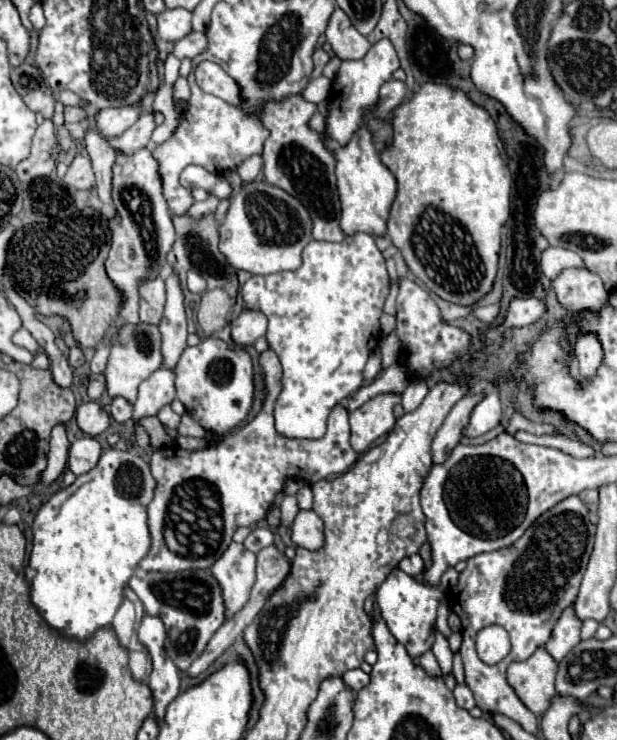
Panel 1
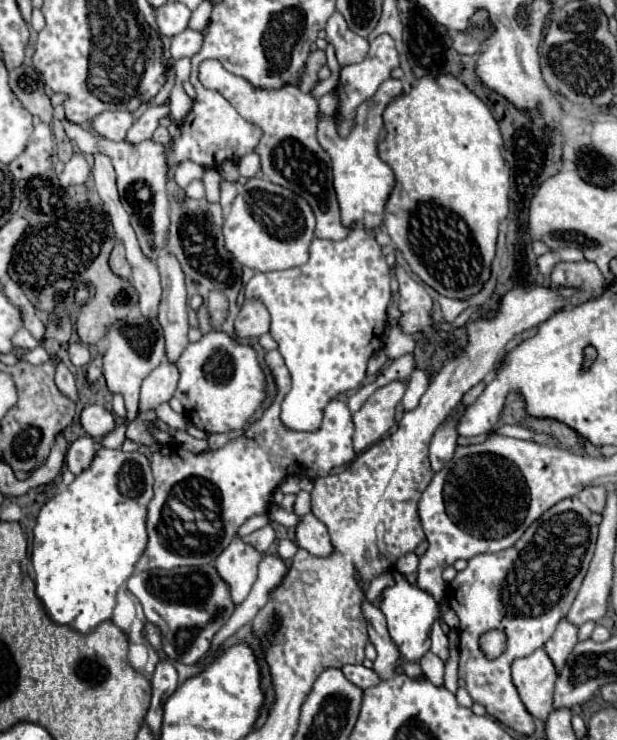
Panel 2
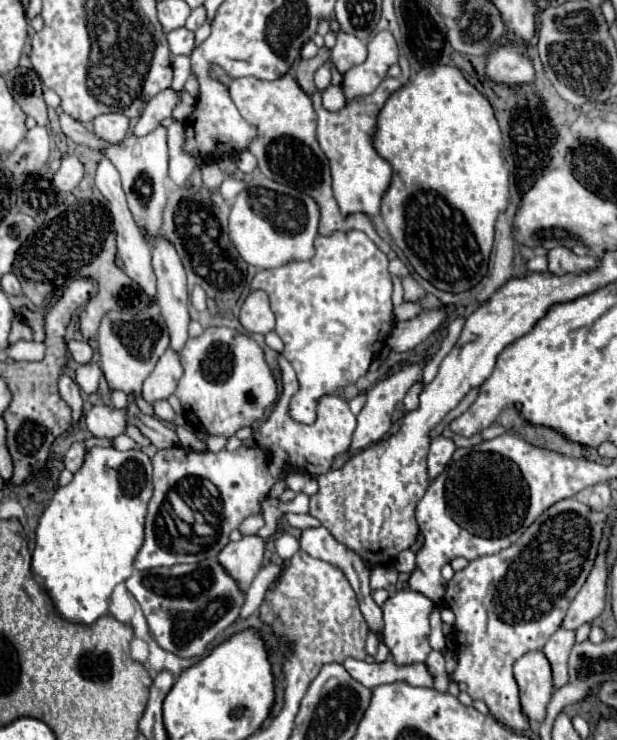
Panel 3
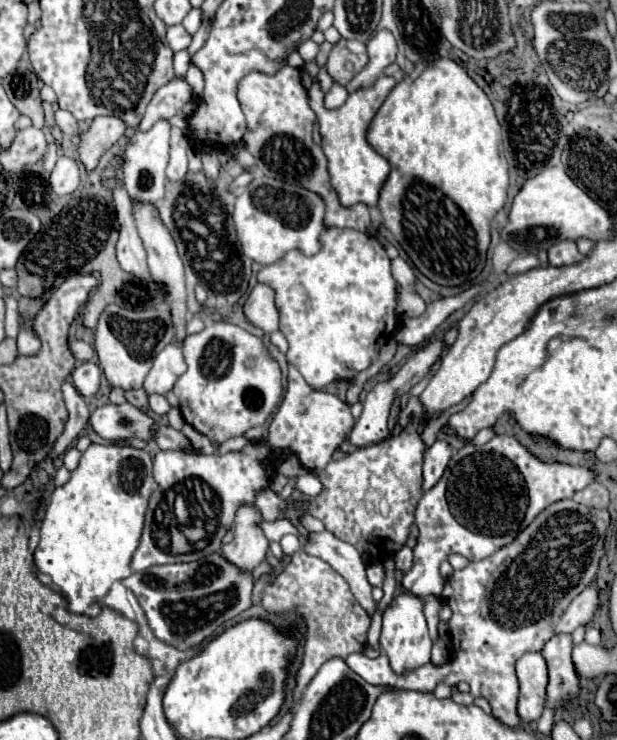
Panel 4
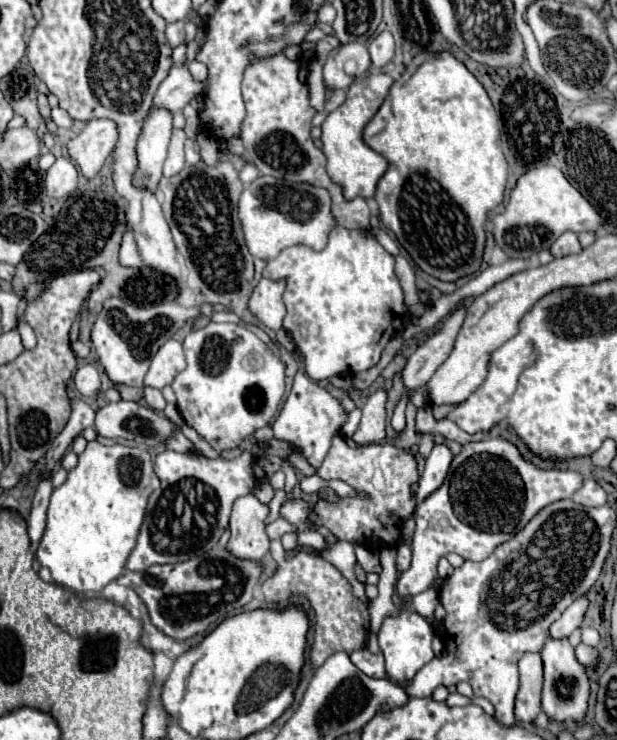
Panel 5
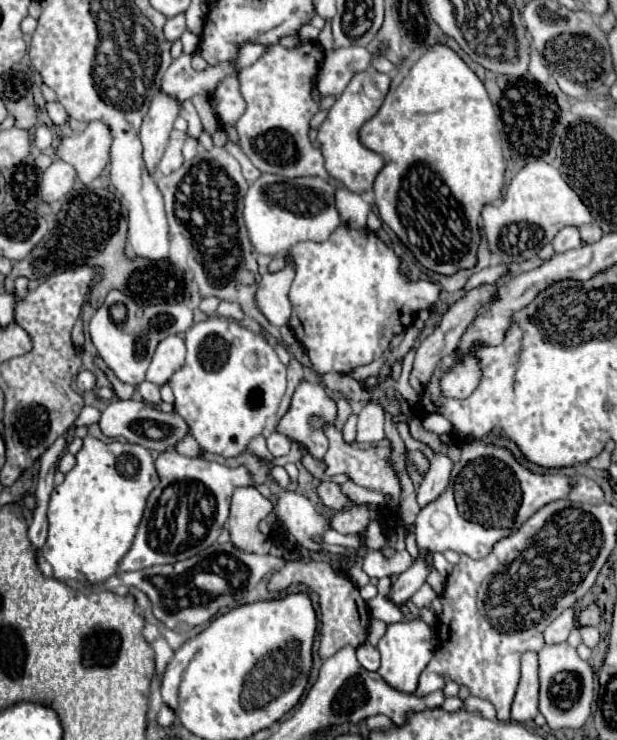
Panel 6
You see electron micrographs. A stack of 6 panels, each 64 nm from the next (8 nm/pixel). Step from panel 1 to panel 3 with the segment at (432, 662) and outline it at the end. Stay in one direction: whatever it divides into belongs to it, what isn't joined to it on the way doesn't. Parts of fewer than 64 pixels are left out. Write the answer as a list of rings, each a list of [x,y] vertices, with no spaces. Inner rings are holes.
[[[430,652],[425,665],[434,679],[433,687],[439,692],[446,692],[449,681],[446,678],[445,655],[442,652]]]

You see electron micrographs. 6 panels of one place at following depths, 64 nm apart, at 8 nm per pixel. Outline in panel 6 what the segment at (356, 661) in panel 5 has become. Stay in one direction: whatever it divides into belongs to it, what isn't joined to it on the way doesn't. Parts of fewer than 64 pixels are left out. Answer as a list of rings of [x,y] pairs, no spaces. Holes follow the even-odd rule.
[[[365,642],[360,648],[356,648],[356,658],[360,666],[368,672],[378,672],[380,668],[380,654],[376,648]]]

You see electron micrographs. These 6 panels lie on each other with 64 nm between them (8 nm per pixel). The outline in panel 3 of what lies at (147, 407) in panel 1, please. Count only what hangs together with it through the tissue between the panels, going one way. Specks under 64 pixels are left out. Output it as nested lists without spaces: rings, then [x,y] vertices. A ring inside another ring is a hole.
[[[168,348],[164,356],[158,360],[152,374],[144,380],[142,398],[148,404],[154,404],[156,400],[166,400],[170,394],[174,394],[180,376],[182,376],[182,368],[178,354],[172,352],[172,348]]]

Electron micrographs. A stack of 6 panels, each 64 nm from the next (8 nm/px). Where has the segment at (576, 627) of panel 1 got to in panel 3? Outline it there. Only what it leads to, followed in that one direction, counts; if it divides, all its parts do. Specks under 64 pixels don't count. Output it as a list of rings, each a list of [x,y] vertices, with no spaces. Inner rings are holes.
[[[558,628],[544,646],[544,654],[550,660],[550,666],[554,672],[556,688],[568,682],[568,654],[572,646],[574,646],[574,630],[566,630],[566,628]]]

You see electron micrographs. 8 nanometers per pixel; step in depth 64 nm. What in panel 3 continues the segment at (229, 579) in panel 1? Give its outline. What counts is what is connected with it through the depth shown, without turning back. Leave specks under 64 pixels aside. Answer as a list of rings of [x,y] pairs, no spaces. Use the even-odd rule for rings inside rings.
[[[242,536],[242,540],[230,542],[218,554],[218,562],[226,574],[236,580],[240,592],[246,592],[256,578],[256,572],[264,562],[264,546],[264,540],[258,536]]]

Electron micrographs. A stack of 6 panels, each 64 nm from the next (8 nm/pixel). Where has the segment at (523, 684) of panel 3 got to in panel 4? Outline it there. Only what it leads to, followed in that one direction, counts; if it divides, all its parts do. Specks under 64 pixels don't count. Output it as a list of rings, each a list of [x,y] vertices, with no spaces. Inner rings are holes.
[[[528,652],[516,662],[516,676],[520,682],[518,714],[522,722],[534,722],[542,716],[548,686],[548,668],[540,652]]]

